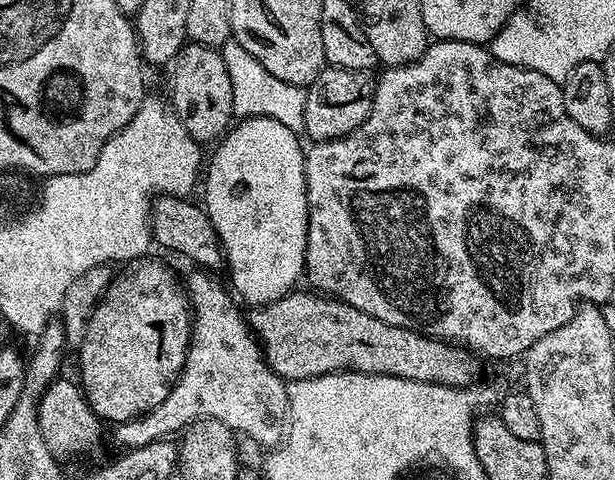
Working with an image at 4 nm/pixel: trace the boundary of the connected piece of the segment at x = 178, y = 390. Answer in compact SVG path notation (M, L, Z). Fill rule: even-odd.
M193 269L190 273L189 283L187 279L187 294L191 308L191 330L181 376L173 384L173 391L167 393L165 400L154 411L126 423L118 423L112 428L113 439L121 449L151 445L156 439L172 436L174 434L172 431L180 432L196 419L200 419L203 414L217 415L218 418L225 420L226 424L231 423L233 426L241 427L242 430L250 431L250 434L257 436L263 443L273 443L280 434L284 401L289 396L286 380L270 374L265 352L261 350L261 344L253 334L253 328L249 326L243 311L241 315L242 308L238 300L231 294L230 288L224 282L221 284L213 275L216 274L205 269Z

